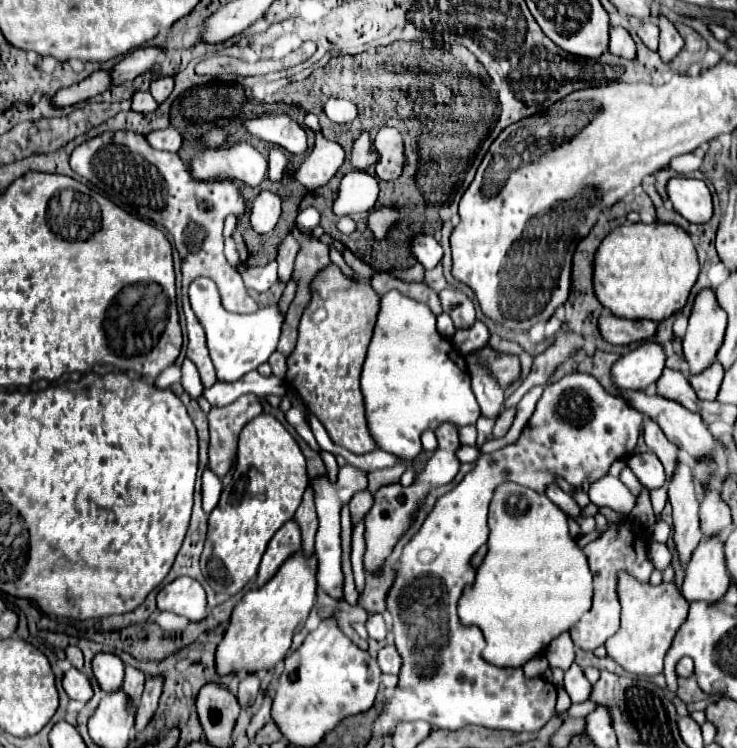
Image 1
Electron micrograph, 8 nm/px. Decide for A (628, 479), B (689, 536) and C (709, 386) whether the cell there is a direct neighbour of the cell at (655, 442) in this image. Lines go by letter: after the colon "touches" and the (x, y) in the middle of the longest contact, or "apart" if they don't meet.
A: apart
B: touches (673, 473)
C: apart

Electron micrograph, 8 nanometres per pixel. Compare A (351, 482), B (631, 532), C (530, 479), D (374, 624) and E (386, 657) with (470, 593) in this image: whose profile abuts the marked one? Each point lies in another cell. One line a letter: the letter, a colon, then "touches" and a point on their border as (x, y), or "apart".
A: apart
B: touches (592, 588)
C: touches (480, 630)
D: apart
E: apart

